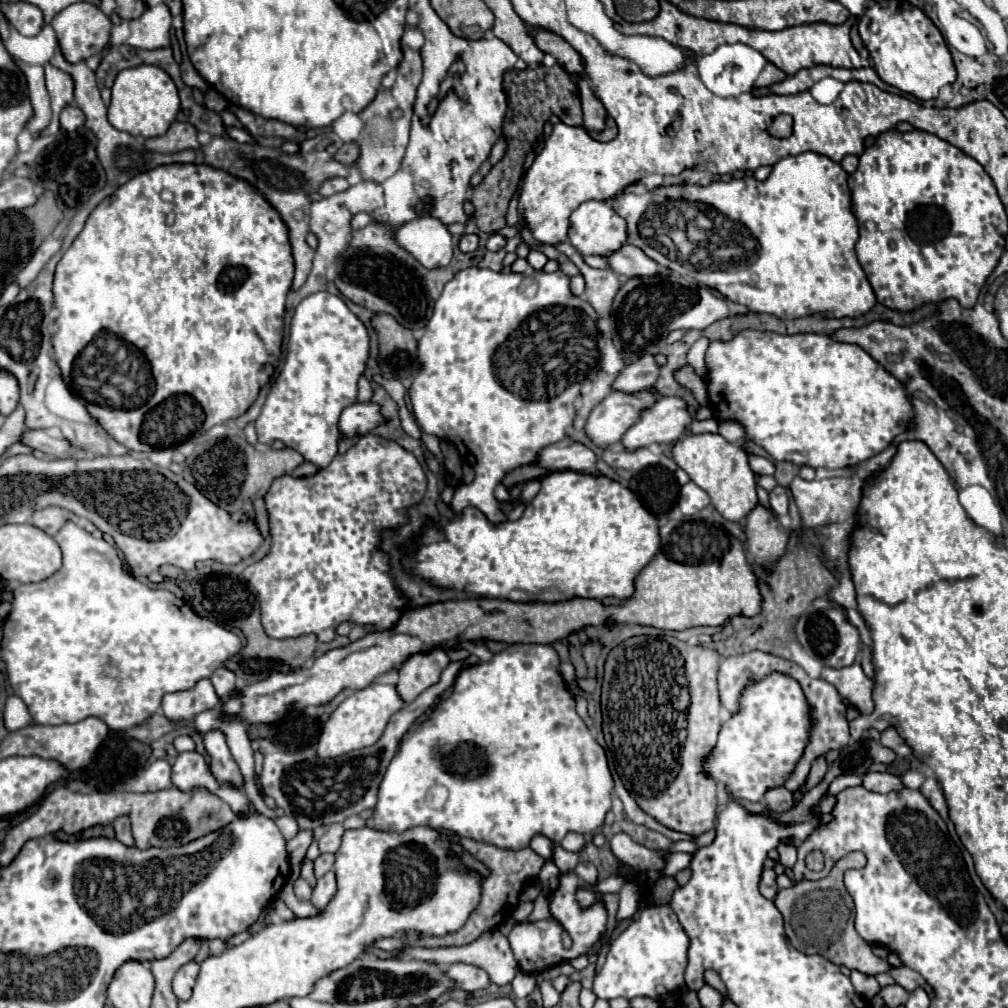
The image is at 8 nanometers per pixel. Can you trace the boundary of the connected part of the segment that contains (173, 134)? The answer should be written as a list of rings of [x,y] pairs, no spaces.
[[[174,122],[164,136],[148,138],[146,148],[152,152],[180,152],[186,148],[200,148],[198,142],[198,130],[190,122]]]

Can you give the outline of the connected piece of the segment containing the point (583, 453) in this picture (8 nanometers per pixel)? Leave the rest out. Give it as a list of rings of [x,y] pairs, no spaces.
[[[566,438],[544,448],[538,454],[538,460],[534,460],[534,464],[548,472],[556,472],[556,470],[586,472],[596,464],[596,456],[588,446]]]

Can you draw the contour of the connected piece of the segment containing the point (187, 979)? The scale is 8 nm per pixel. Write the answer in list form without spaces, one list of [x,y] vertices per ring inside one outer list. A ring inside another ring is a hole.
[[[188,962],[184,964],[176,976],[174,976],[174,994],[178,996],[178,1000],[190,1000],[192,996],[192,988],[198,976],[198,964],[196,962]]]

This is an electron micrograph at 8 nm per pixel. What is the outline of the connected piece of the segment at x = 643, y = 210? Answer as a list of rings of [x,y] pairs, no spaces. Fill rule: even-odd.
[[[804,152],[776,162],[764,182],[758,182],[756,178],[740,178],[730,182],[712,182],[706,188],[680,184],[642,196],[622,192],[612,198],[612,208],[628,224],[628,242],[642,248],[656,264],[678,274],[690,274],[700,284],[718,290],[728,300],[744,304],[754,312],[774,314],[780,318],[802,318],[810,314],[830,318],[860,316],[876,304],[876,296],[854,252],[858,242],[858,222],[852,214],[846,178],[848,174],[838,162],[814,152]],[[690,202],[696,204],[696,208],[702,206],[702,210],[696,214],[686,210],[686,204]]]

